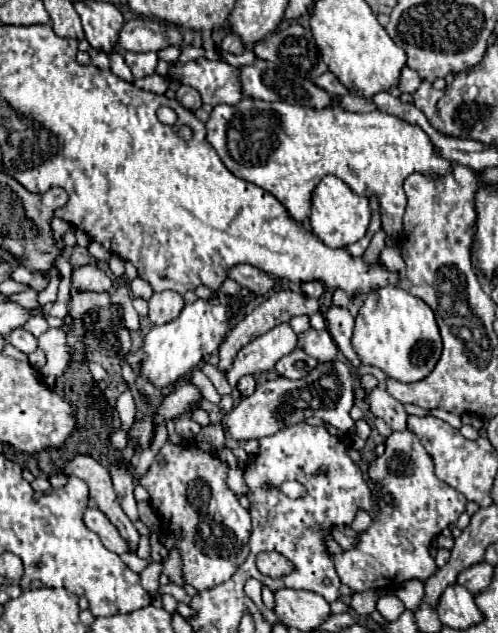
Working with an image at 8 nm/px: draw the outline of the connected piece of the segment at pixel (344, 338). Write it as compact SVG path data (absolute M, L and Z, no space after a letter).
M330 306L330 310L326 312L326 322L328 322L328 332L332 334L338 350L346 356L352 368L358 368L362 362L350 344L352 330L354 330L354 316L346 308Z

